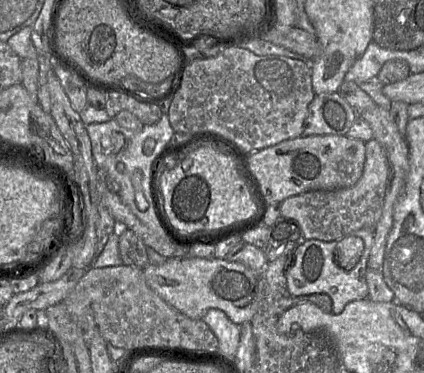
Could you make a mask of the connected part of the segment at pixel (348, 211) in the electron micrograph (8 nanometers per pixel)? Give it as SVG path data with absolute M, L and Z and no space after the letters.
M371 139L365 142L365 163L362 176L355 185L333 191L312 190L286 198L281 202L281 216L295 220L303 239L325 242L340 240L354 230L375 229L379 221L389 176L389 163L381 144Z

